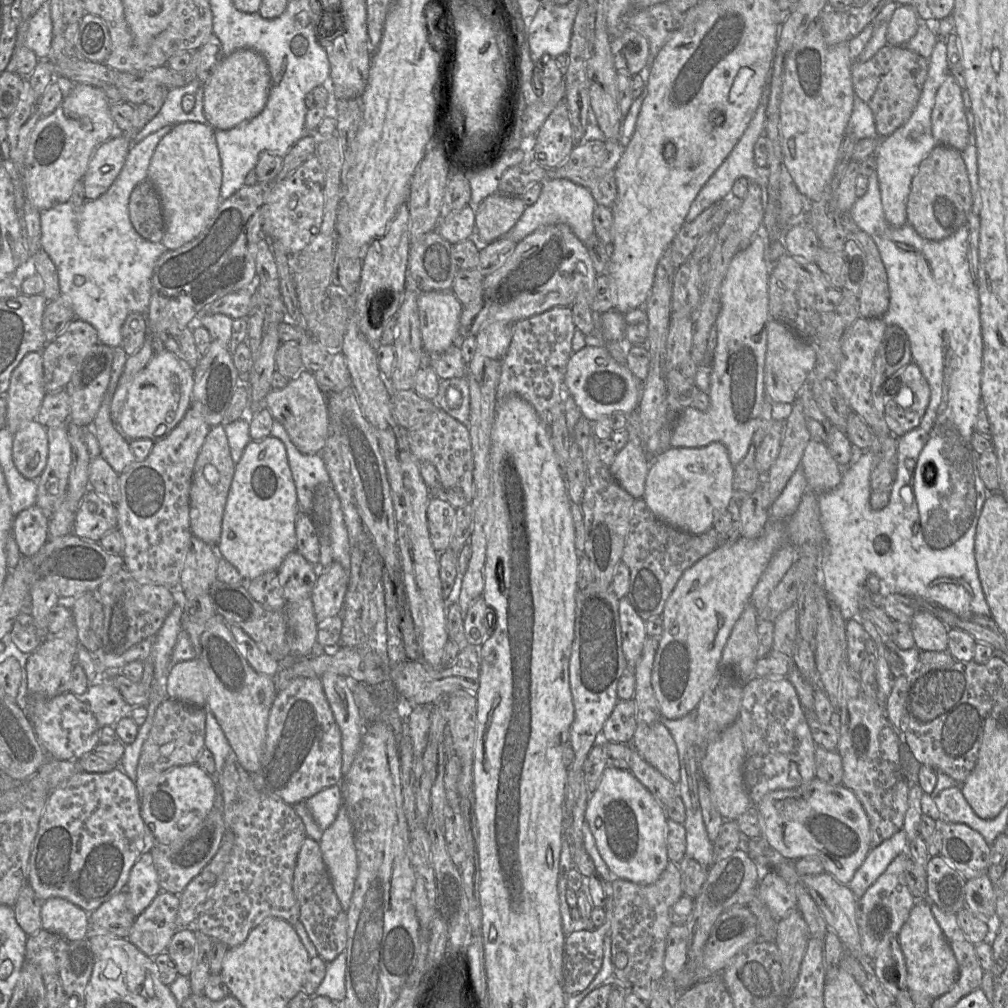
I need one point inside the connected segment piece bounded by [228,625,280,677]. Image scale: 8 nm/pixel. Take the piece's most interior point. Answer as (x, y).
(262, 662)

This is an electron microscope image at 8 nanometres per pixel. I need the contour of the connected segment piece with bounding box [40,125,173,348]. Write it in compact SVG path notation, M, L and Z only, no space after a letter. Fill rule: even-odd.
M165 126L140 142L133 143L121 172L107 192L95 200L86 201L80 211L75 211L70 201L40 211L41 246L56 266L61 295L70 300L75 318L91 324L96 329L99 343L112 348L122 345L122 326L130 313L147 314L154 267L167 250L162 242L150 242L135 230L129 216L129 199L133 189L148 179L148 169L154 151L172 127Z

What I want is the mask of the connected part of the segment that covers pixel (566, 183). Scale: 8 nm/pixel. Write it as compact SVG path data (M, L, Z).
M564 178L546 180L541 183L541 192L537 201L525 208L506 236L518 243L540 228L566 224L580 241L585 242L594 233L592 216L595 205L596 202L588 188Z

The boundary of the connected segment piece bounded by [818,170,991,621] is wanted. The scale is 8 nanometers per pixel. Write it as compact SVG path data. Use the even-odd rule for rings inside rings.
M876 170L868 177L868 180L868 190L861 198L856 199L850 210L850 216L857 227L866 232L878 247L882 263L887 273L890 291L889 308L882 319L886 325L897 325L906 331L911 345L912 363L918 365L929 384L930 401L920 424L898 439L896 477L891 489L889 503L886 507L879 511L875 511L869 504L870 495L872 493L870 475L879 462L879 455L873 454L872 451L862 451L861 449L853 448L852 463L848 467L842 467L842 478L838 486L828 492L818 493L820 521L824 531L823 555L821 568L818 570L818 582L823 586L828 600L833 601L837 605L845 621L852 618L859 618L859 593L870 574L877 575L885 583L889 592L926 599L960 617L972 615L990 617L990 608L982 589L975 558L976 527L984 503L989 495L989 491L986 489L978 471L978 459L980 455L972 447L972 435L975 432L977 417L982 408L981 380L983 370L983 337L980 322L980 299L978 288L978 238L976 238L976 249L974 254L974 240L962 240L962 238L970 232L968 230L962 234L954 233L950 237L940 241L931 241L919 236L908 224L900 227L892 226L885 219Z

